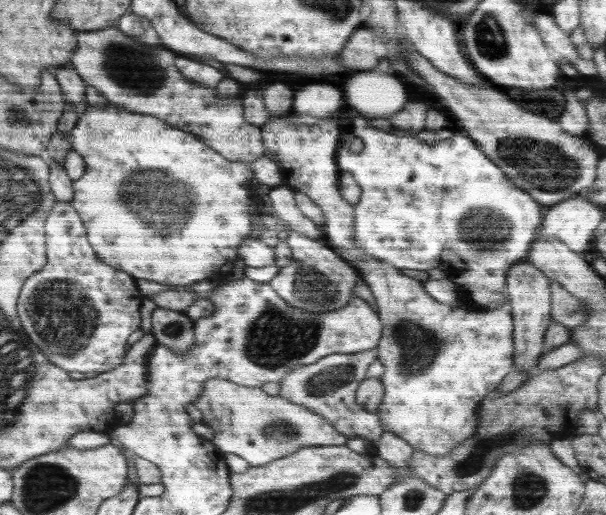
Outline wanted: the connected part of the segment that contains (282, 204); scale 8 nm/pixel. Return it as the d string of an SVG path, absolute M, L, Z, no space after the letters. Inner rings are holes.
M280 184L272 188L267 196L273 216L284 220L292 230L314 241L325 238L323 228L301 213L294 200L294 192L289 186Z

